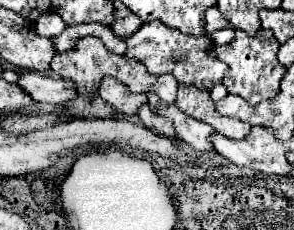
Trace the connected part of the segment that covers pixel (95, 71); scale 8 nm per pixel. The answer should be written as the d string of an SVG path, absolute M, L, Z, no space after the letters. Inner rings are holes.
M83 37L75 45L75 49L57 53L51 61L51 69L53 69L53 73L61 75L63 79L71 79L79 93L95 93L99 89L99 81L103 77L115 77L117 81L123 81L123 85L127 85L133 93L149 93L151 91L151 93L157 93L165 103L173 103L177 85L179 85L171 75L161 75L161 77L149 75L147 69L143 67L143 63L139 63L137 59L129 59L125 55L115 55L115 53L107 51L105 45L97 37Z

